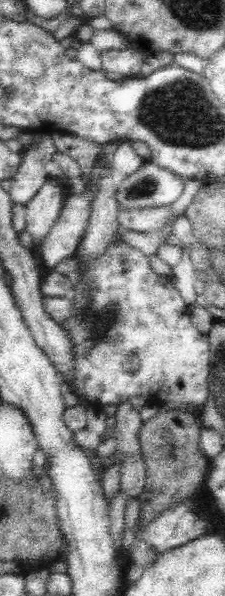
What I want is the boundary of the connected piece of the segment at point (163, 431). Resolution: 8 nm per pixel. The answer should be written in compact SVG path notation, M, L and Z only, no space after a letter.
M160 408L154 417L143 423L139 436L147 480L139 497L139 525L146 527L154 521L154 517L158 517L158 513L180 505L203 486L209 458L200 449L200 429L197 412L190 413L178 408L168 411Z

